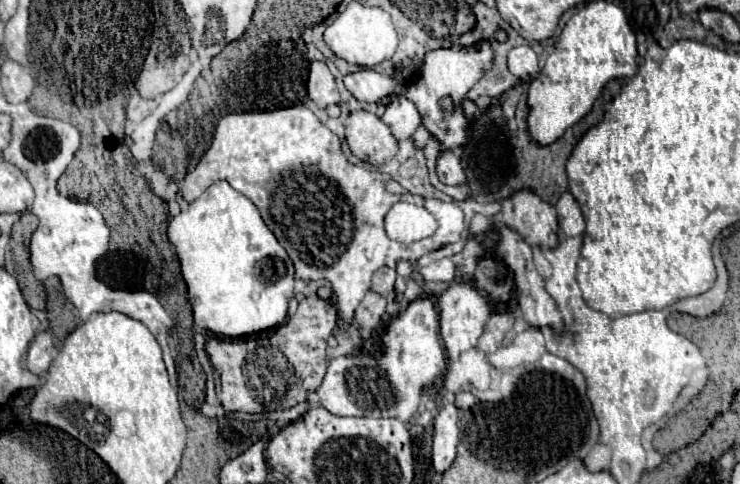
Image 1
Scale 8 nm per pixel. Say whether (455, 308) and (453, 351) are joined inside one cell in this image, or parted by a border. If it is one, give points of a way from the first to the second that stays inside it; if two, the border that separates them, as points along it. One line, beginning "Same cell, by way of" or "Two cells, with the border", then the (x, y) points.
Same cell, by way of (457, 329)

